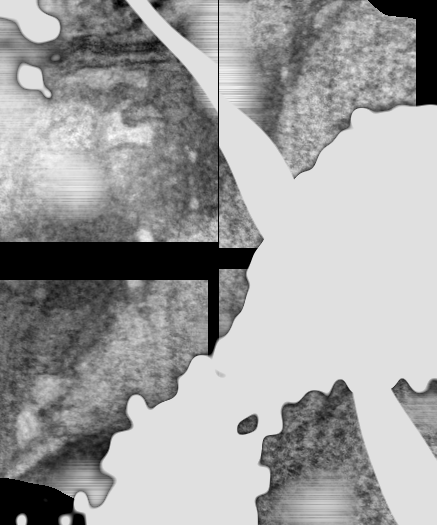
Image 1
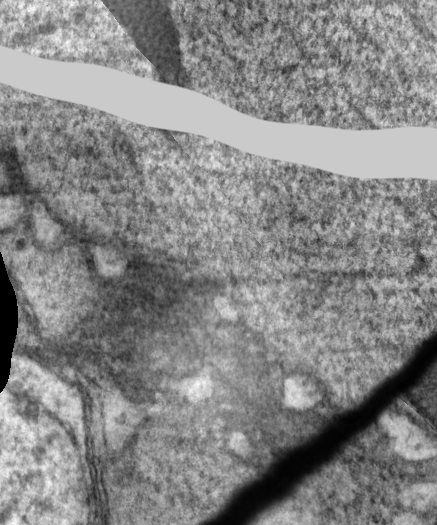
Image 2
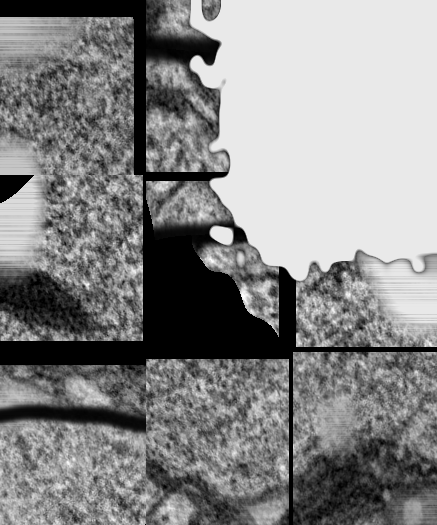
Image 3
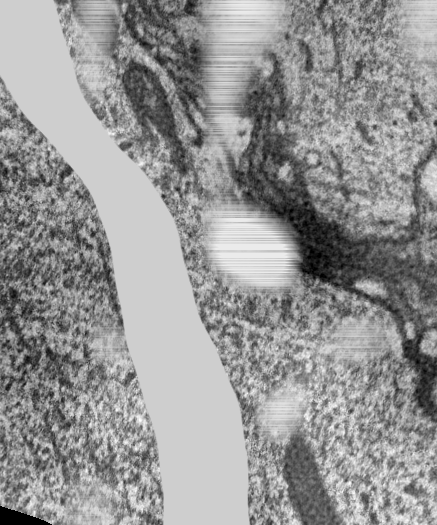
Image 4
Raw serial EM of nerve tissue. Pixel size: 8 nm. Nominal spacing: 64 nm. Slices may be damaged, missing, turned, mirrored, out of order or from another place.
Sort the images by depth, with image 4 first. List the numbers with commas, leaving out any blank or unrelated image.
4, 3, 2, 1

